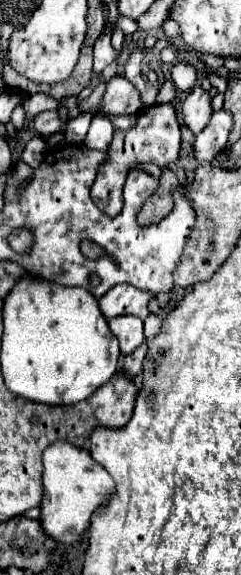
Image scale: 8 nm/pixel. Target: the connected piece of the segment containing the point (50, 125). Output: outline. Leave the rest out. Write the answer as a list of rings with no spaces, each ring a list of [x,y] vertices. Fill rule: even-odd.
[[[43,111],[43,113],[39,113],[39,115],[35,117],[35,121],[33,121],[33,129],[35,129],[35,133],[41,135],[41,137],[49,137],[49,135],[57,133],[59,127],[61,127],[61,121],[59,121],[57,111]]]

